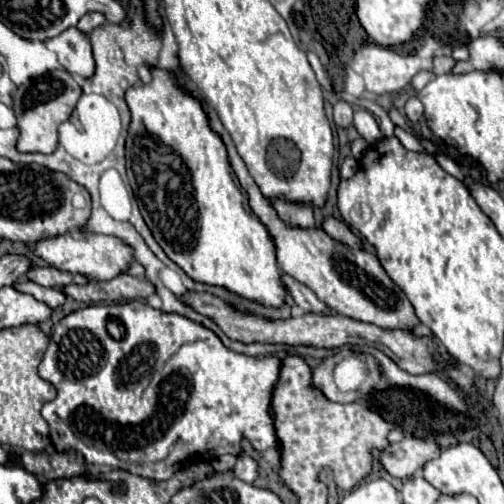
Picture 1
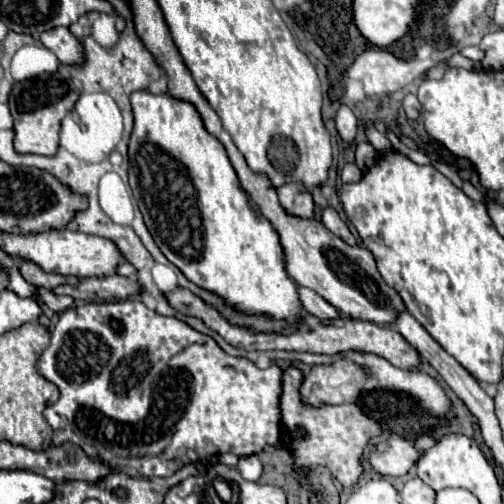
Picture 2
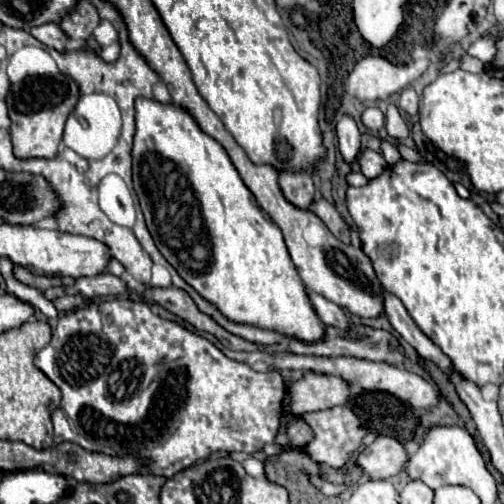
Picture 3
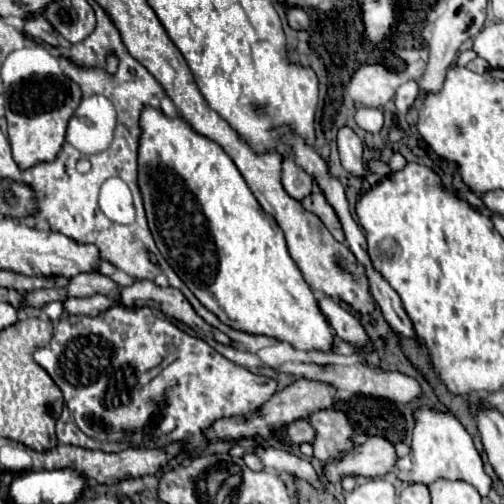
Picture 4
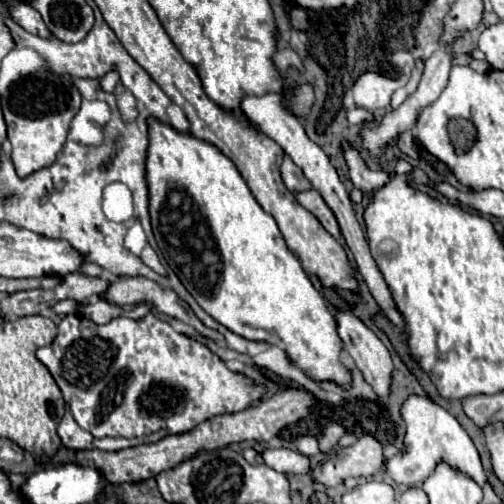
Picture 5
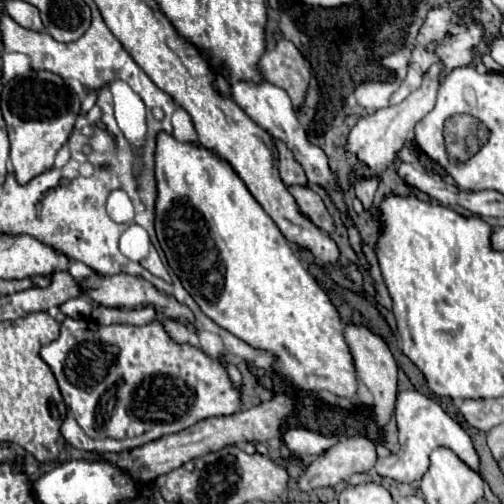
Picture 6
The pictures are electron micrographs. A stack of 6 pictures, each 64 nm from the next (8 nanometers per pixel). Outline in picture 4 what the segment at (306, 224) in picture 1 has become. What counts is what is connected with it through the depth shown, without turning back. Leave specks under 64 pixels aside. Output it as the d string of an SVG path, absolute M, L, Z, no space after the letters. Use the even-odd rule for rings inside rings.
M292 160L282 164L282 186L298 202L312 194L312 178Z

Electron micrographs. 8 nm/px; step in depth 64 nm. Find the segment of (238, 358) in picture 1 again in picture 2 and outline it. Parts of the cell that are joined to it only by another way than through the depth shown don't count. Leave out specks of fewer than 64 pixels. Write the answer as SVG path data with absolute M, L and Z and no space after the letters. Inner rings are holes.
M122 300L122 302L102 302L102 304L86 304L80 308L70 308L66 310L54 332L52 332L52 342L50 346L42 352L40 360L38 360L38 372L50 380L52 384L58 386L60 390L60 398L58 402L52 406L56 410L56 414L60 414L68 426L72 428L72 432L84 440L90 446L96 446L98 450L112 450L116 456L120 458L142 458L142 456L156 456L160 452L164 452L164 448L160 448L160 444L152 444L150 442L150 432L152 436L172 436L180 430L190 432L192 434L192 450L196 460L204 460L208 456L216 456L232 452L236 456L250 456L250 454L258 454L264 450L266 444L276 446L280 442L280 408L278 408L278 398L280 398L280 390L282 390L282 370L278 364L270 364L268 368L258 368L254 362L246 360L246 358L236 358L236 356L228 356L212 336L206 336L194 328L190 328L186 322L178 320L178 318L170 318L170 316L160 316L154 310L148 310L142 302L138 300Z

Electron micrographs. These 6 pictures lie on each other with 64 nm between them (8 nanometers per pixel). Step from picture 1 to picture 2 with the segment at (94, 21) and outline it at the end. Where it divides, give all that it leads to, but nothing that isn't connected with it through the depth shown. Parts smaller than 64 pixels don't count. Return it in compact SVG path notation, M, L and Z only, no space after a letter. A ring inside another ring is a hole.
M88 12L88 14L80 16L80 20L70 26L72 34L78 36L78 38L86 38L86 36L92 32L92 24L94 24L94 20L96 20L98 16L100 16L98 12Z

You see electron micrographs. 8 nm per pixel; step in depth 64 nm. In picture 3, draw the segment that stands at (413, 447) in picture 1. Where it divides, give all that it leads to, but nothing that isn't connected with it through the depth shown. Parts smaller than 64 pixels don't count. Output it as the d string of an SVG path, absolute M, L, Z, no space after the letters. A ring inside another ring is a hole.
M380 436L358 454L358 464L370 478L390 478L406 468L408 452L404 444L390 436Z

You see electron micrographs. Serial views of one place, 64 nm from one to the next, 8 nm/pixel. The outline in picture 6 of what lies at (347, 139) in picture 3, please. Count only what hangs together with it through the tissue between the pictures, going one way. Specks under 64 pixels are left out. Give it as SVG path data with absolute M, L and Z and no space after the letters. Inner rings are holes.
M370 176L370 178L360 178L360 180L356 180L356 184L354 184L356 196L362 200L364 208L370 208L378 184L380 184L380 176Z

